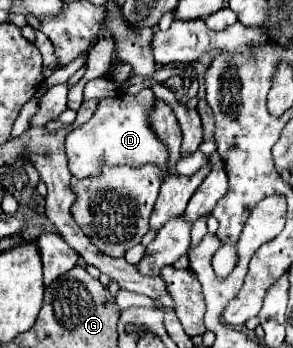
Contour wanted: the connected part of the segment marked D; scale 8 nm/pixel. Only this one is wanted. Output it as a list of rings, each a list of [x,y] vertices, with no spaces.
[[[149,88],[127,94],[119,92],[111,98],[101,98],[99,106],[89,122],[75,128],[65,138],[65,152],[69,158],[69,172],[75,178],[101,178],[103,166],[145,166],[153,164],[161,170],[161,178],[171,176],[167,160],[167,146],[157,138],[149,126],[149,114],[153,112],[155,96]]]

